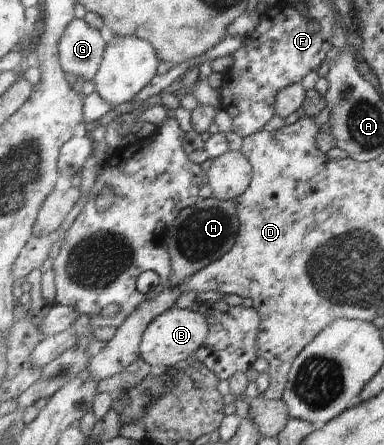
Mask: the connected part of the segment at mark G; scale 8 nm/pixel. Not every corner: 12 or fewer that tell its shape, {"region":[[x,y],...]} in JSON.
{"region":[[75,17],[59,41],[66,72],[93,81],[107,44]]}

